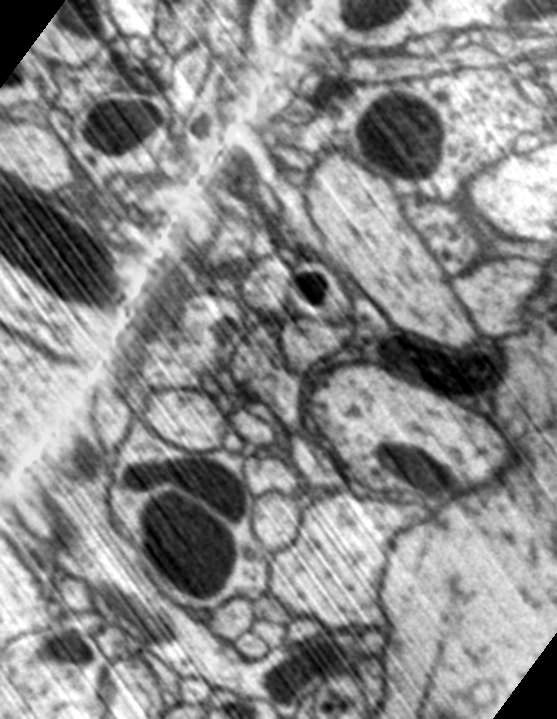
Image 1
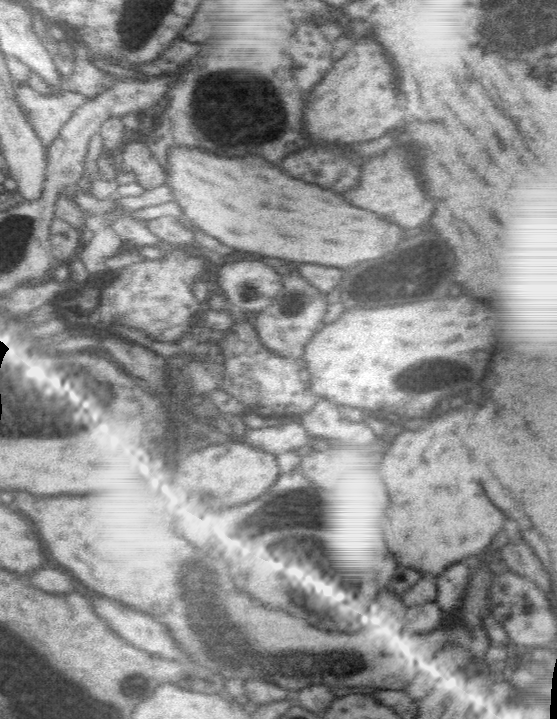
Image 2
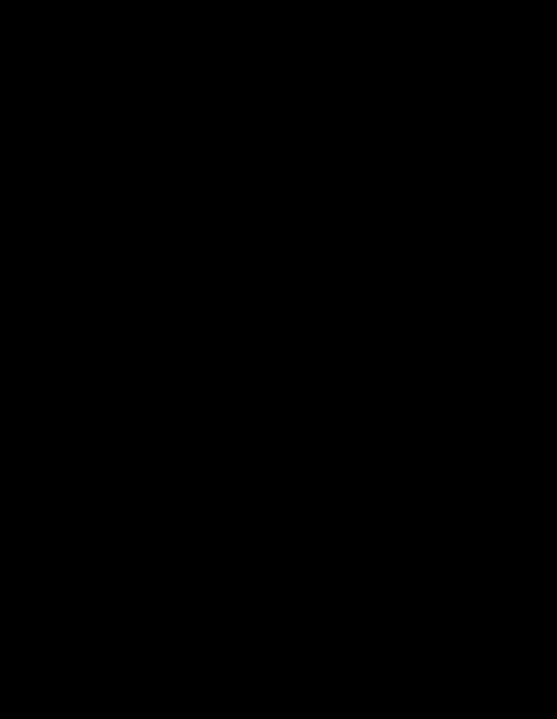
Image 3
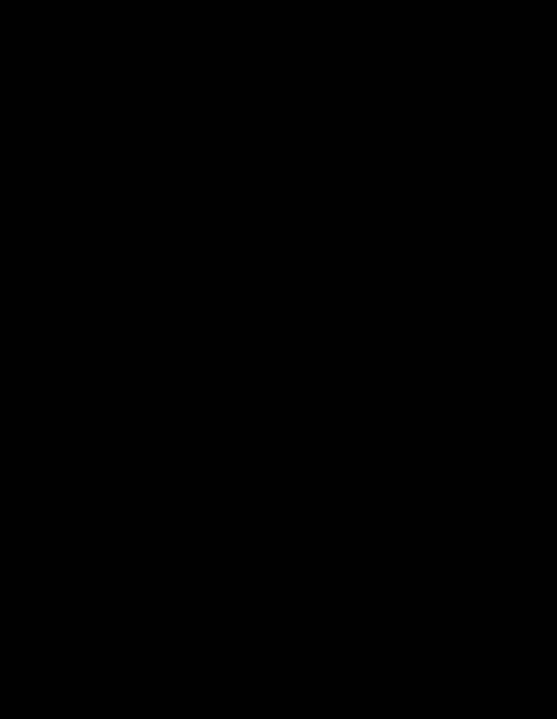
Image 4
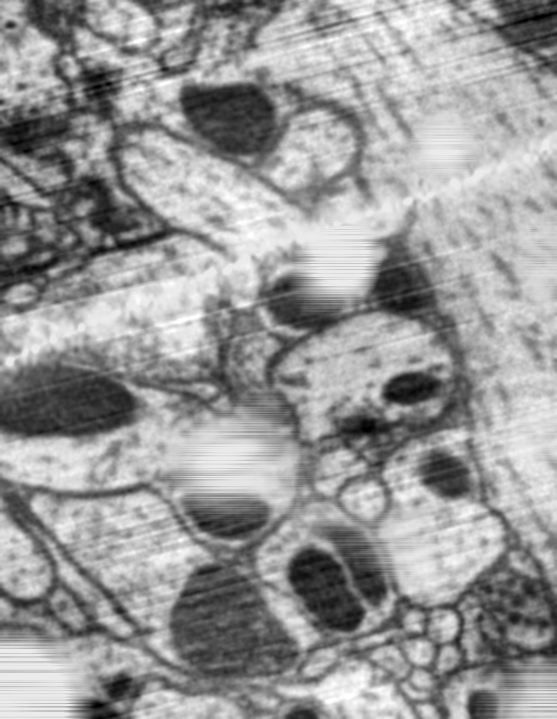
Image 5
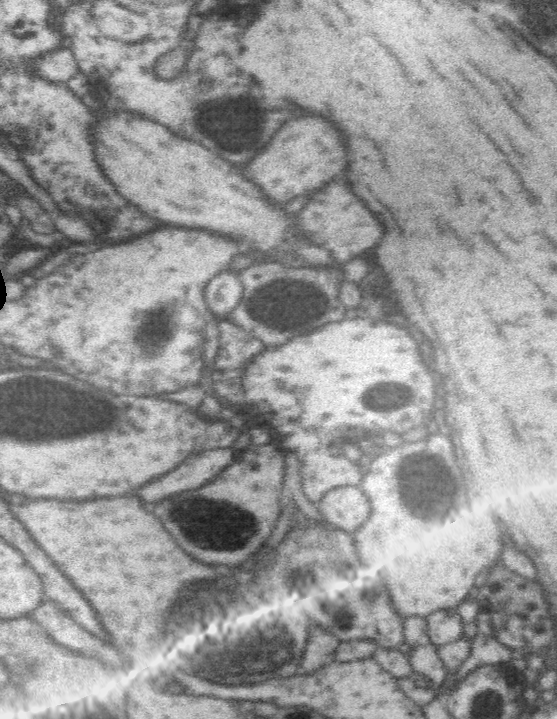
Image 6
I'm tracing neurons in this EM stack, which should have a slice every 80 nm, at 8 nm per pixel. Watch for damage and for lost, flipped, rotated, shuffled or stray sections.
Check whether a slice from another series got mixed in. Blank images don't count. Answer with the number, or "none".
none

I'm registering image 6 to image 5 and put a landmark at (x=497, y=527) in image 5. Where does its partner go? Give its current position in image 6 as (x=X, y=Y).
(x=496, y=524)

